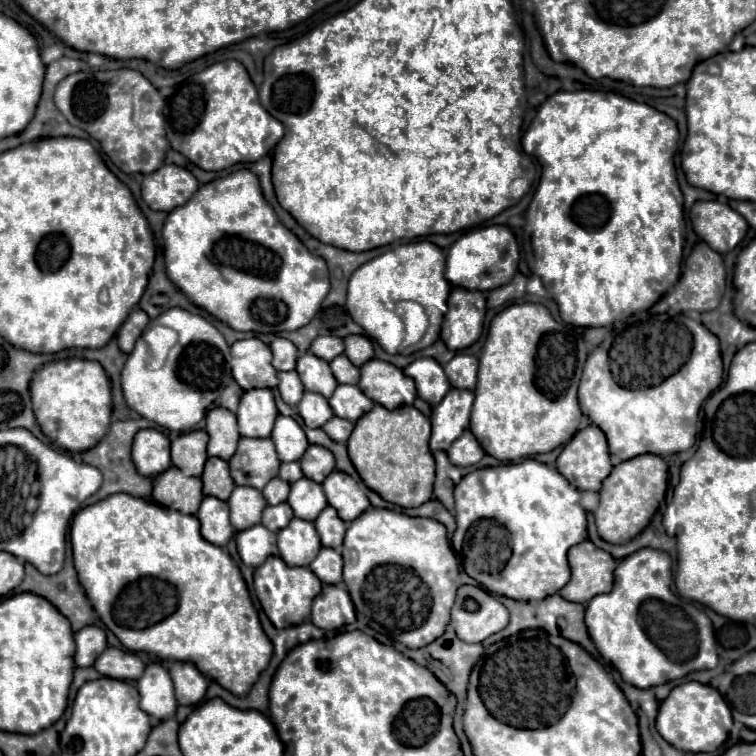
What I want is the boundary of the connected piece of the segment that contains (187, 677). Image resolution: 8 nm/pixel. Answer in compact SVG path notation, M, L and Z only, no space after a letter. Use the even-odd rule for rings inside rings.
M172 660L166 662L166 668L172 674L178 704L196 706L198 702L202 702L208 688L208 680L204 674L200 674L200 670L194 664Z

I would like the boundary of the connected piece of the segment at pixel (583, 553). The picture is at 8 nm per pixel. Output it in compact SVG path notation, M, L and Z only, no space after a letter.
M584 540L568 550L568 564L572 578L558 592L564 600L586 604L594 596L612 590L616 560L602 548L596 548L590 540Z

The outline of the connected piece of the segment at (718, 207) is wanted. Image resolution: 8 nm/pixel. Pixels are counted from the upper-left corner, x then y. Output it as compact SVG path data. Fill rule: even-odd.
M696 202L690 210L690 220L694 232L720 254L730 252L748 230L746 220L720 202Z

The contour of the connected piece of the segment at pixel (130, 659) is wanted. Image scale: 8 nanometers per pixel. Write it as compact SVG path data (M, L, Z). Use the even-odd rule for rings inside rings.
M106 648L100 654L100 658L96 660L94 668L102 676L124 680L124 682L134 682L144 672L144 662L134 652L118 650L118 648Z

